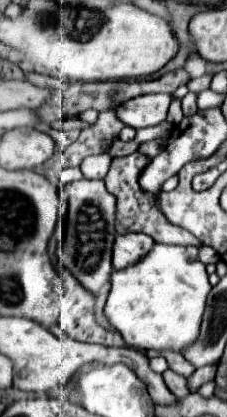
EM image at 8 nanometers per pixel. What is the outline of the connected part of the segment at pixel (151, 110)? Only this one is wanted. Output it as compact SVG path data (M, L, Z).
M165 93L141 95L121 103L115 109L115 113L117 113L117 119L123 121L125 125L133 129L141 129L141 127L159 125L161 121L165 121L169 103L171 103L171 95L165 95Z

